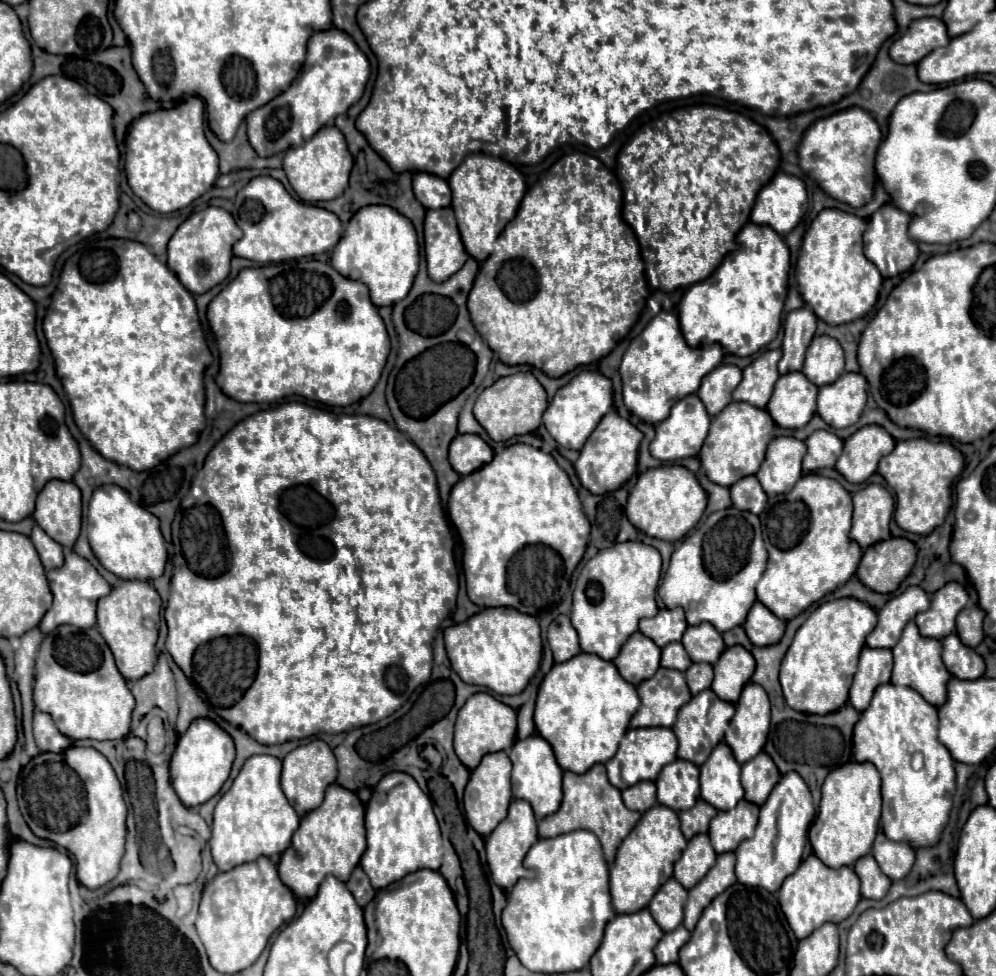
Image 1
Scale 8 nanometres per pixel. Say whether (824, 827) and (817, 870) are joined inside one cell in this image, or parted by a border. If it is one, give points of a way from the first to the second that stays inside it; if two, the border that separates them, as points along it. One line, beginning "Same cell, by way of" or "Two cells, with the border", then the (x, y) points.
Two cells, with the border (811, 851), (820, 860), (822, 860), (822, 862), (824, 862), (826, 866), (829, 866), (830, 868), (838, 869), (843, 868), (844, 866), (853, 867)

